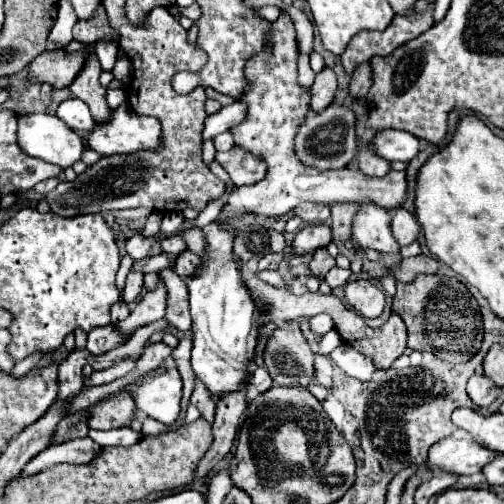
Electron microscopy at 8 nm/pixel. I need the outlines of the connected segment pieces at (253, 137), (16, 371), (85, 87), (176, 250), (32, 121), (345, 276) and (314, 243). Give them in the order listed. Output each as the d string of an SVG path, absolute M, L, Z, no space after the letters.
M281 10L279 18L271 22L267 30L265 46L261 52L253 54L245 64L245 80L247 88L239 98L247 106L247 116L241 124L231 128L235 138L235 146L257 154L267 164L267 176L251 186L235 188L223 206L219 218L231 218L243 212L257 212L265 216L281 216L291 212L303 202L313 204L331 204L331 202L373 202L383 208L397 208L407 196L405 172L387 172L383 178L367 176L359 170L339 168L339 170L317 170L313 166L305 166L295 152L295 134L299 126L305 122L309 112L311 94L309 88L299 86L297 82L297 40L295 28L285 10Z
M34 353L33 355L25 358L24 360L17 363L11 370L11 374L15 378L20 378L25 376L30 370L33 369L43 358L42 353Z
M89 54L85 58L81 72L77 74L77 78L73 80L73 84L69 88L75 98L83 100L89 106L95 122L105 122L107 114L111 110L107 108L105 88L101 88L101 84L99 84L99 74L101 74L101 64L95 54Z
M171 236L161 242L161 248L163 248L163 252L169 252L169 254L181 254L187 246L179 236Z
M23 114L17 128L19 148L39 160L71 166L81 158L83 140L53 114Z
M333 266L333 268L325 274L325 284L329 284L331 288L337 288L337 286L345 286L349 278L351 278L351 270L343 270L343 268L339 268L339 266Z
M307 224L295 234L291 246L295 256L305 256L317 250L319 246L327 246L329 242L331 242L331 228L327 224Z

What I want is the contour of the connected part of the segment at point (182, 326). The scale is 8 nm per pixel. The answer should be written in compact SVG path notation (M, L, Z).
M159 270L157 272L163 284L167 286L167 312L165 320L181 332L191 330L191 316L187 314L187 286L175 274L175 270Z

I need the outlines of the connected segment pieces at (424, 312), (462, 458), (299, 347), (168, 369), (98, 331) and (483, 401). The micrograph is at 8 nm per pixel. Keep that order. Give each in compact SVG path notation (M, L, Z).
M419 274L411 284L397 282L393 308L407 326L409 348L419 352L433 352L447 362L465 362L481 346L483 326L475 298L457 278L441 274Z
M471 436L443 438L429 448L425 466L433 472L441 470L455 476L471 476L493 458L491 450L483 450Z
M287 322L283 328L277 328L267 342L265 368L275 380L283 386L307 386L313 376L313 352L303 338L297 322Z
M165 364L141 380L139 386L127 386L125 392L135 400L137 408L149 418L173 424L179 416L181 376L175 364Z
M113 324L109 326L103 326L103 328L95 328L87 334L87 350L93 354L93 356L99 356L99 354L105 354L109 352L111 348L123 344L127 338L123 338L123 334L119 334Z
M475 372L467 382L467 394L477 406L489 406L499 396L499 388L483 372Z

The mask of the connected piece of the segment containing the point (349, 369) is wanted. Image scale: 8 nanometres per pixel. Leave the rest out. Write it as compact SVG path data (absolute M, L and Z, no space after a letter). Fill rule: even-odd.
M347 344L337 346L329 356L347 376L353 376L357 380L369 380L375 372L375 366L371 366L369 358L363 358L363 354L351 350Z

